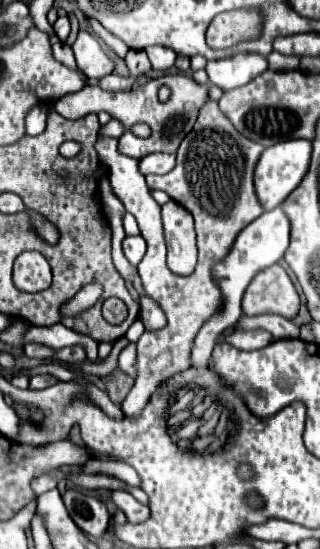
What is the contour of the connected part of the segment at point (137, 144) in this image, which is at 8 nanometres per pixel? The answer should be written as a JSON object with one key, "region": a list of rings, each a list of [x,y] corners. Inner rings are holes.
{"region":[[[173,73],[173,75],[149,79],[143,87],[133,87],[129,91],[119,91],[119,93],[103,91],[101,87],[89,87],[87,85],[77,93],[69,93],[69,95],[61,97],[55,107],[63,117],[69,117],[69,119],[77,119],[79,115],[87,115],[87,113],[107,111],[113,119],[117,119],[117,121],[121,121],[121,125],[125,125],[125,133],[119,137],[119,151],[123,155],[133,157],[133,159],[141,159],[141,157],[155,153],[155,151],[169,151],[169,153],[177,151],[183,137],[193,129],[197,113],[207,103],[207,99],[209,99],[209,87],[207,85],[199,85],[193,77]],[[163,85],[167,85],[171,89],[171,97],[165,103],[161,103],[157,99],[157,91]],[[135,123],[147,123],[151,127],[151,135],[147,139],[133,135],[131,127]]]}

